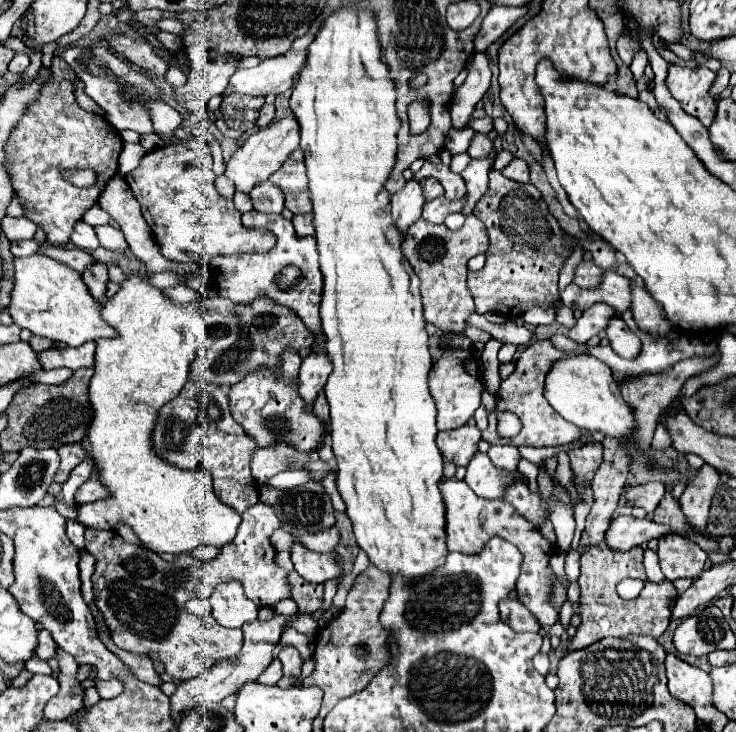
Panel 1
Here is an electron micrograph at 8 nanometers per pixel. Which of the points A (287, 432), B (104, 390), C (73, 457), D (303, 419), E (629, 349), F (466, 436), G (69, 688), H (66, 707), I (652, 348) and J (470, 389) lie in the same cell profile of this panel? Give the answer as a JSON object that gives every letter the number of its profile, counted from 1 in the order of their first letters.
{"A":1,"B":2,"C":3,"D":1,"E":4,"F":5,"G":6,"H":6,"I":7,"J":8}

